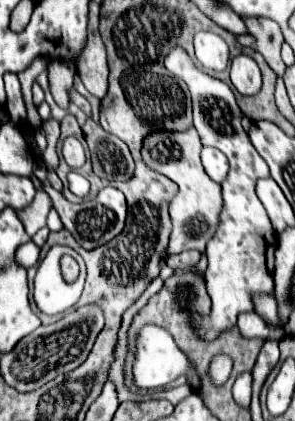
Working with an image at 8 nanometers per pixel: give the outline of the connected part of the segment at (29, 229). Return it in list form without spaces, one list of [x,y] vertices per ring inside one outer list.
[[[38,191],[32,205],[26,207],[24,211],[18,211],[18,219],[24,223],[24,229],[26,233],[32,237],[38,229],[46,227],[46,215],[50,211],[50,197],[44,193],[44,191]]]

